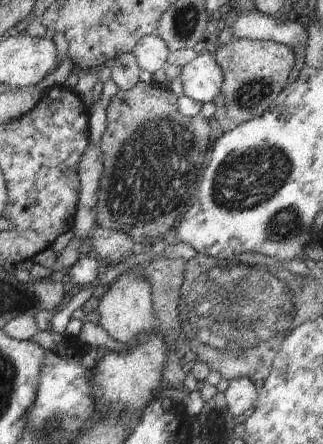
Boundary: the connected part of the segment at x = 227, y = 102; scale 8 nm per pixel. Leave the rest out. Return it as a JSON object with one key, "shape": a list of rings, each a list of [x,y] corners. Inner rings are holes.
{"shape":[[[234,38],[213,51],[224,79],[218,96],[213,99],[218,134],[225,134],[241,123],[260,117],[288,85],[286,79],[294,66],[294,53],[287,45],[272,40]]]}

